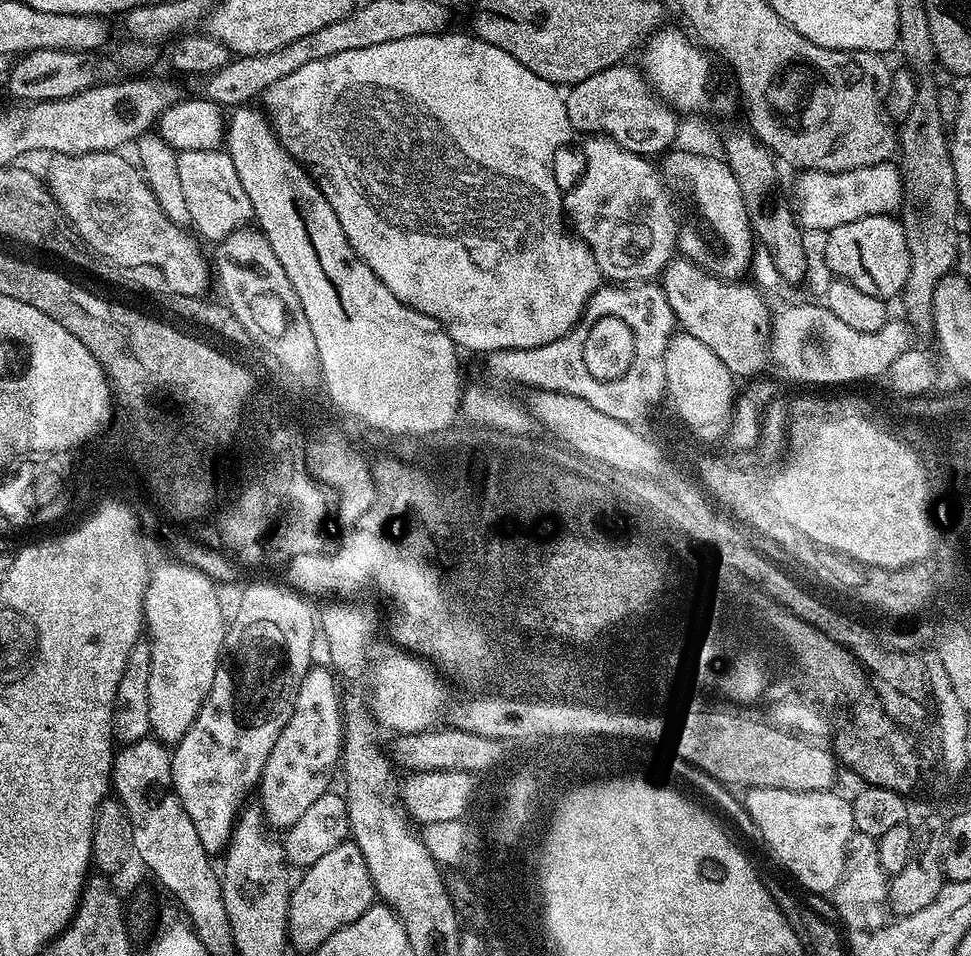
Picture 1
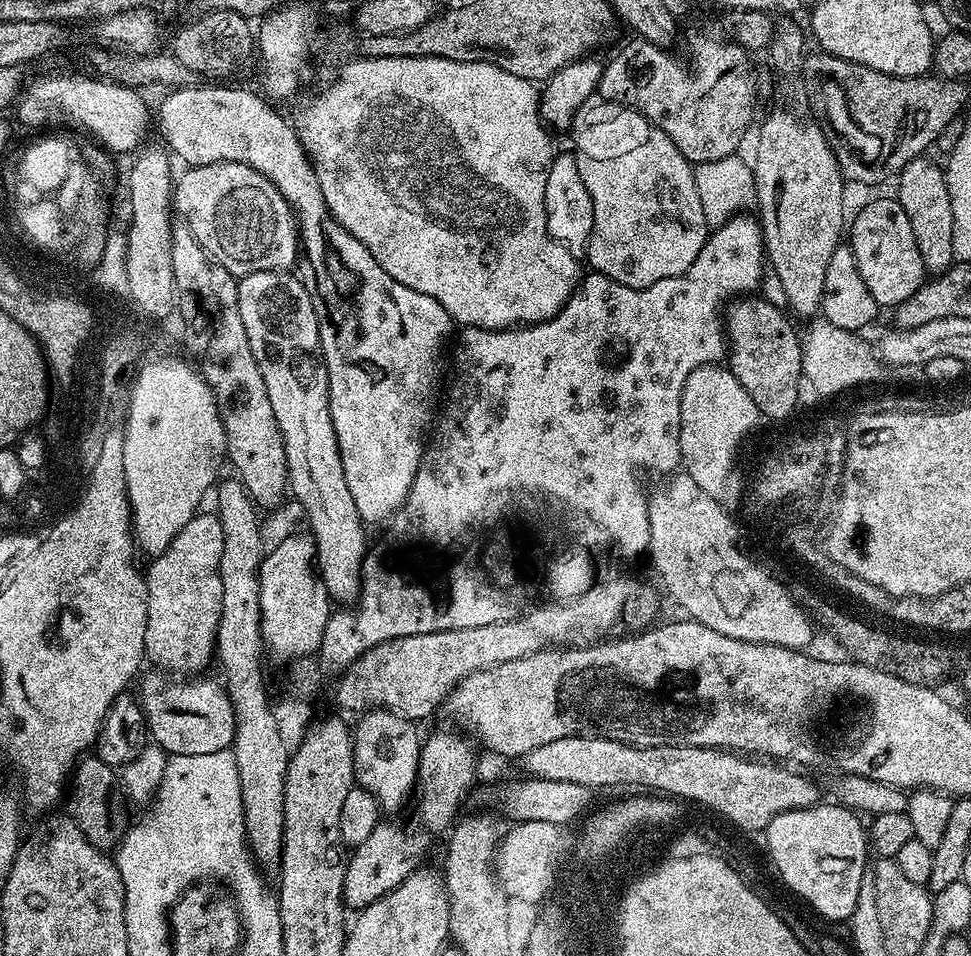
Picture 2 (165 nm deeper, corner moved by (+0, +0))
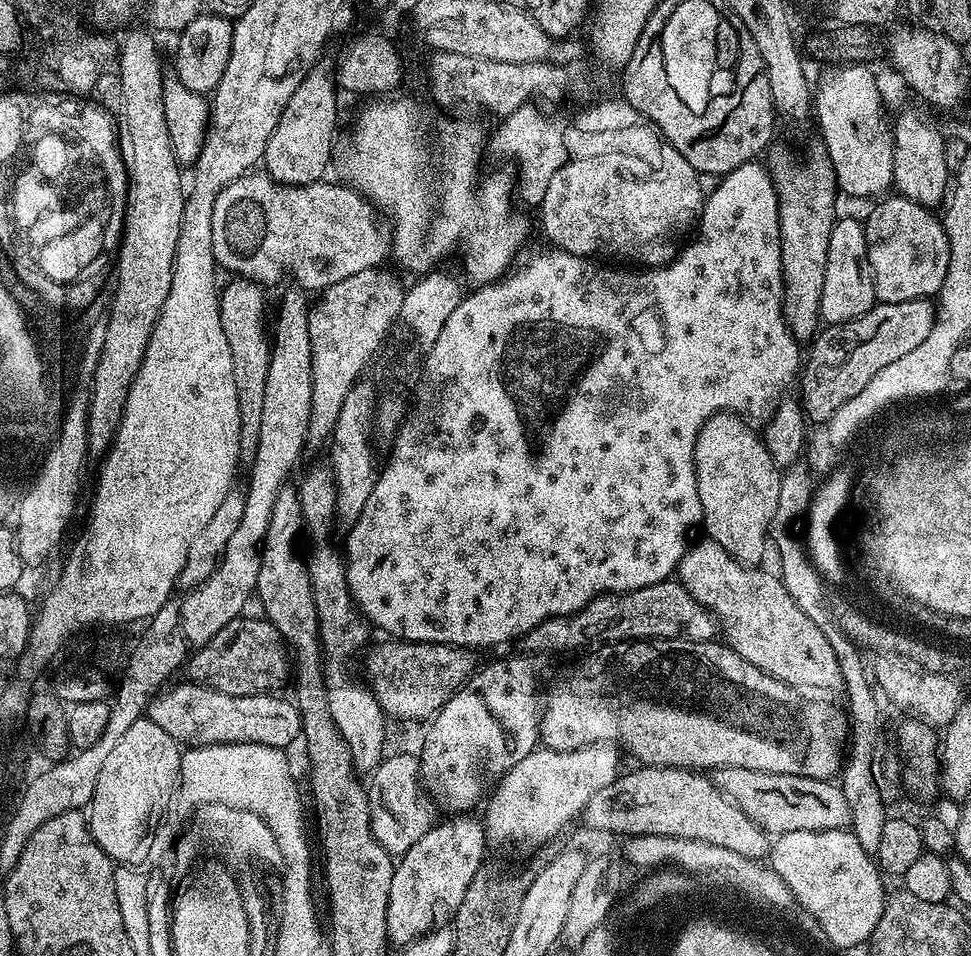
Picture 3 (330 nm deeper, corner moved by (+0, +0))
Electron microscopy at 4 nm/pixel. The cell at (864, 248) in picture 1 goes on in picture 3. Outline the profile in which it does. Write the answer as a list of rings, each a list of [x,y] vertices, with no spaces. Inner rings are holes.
[[[899,194],[889,195],[877,204],[880,205],[869,214],[868,220],[863,221],[877,301],[893,304],[935,297],[946,282],[946,270],[950,266],[950,242],[941,217],[933,209],[923,208],[918,202]]]

